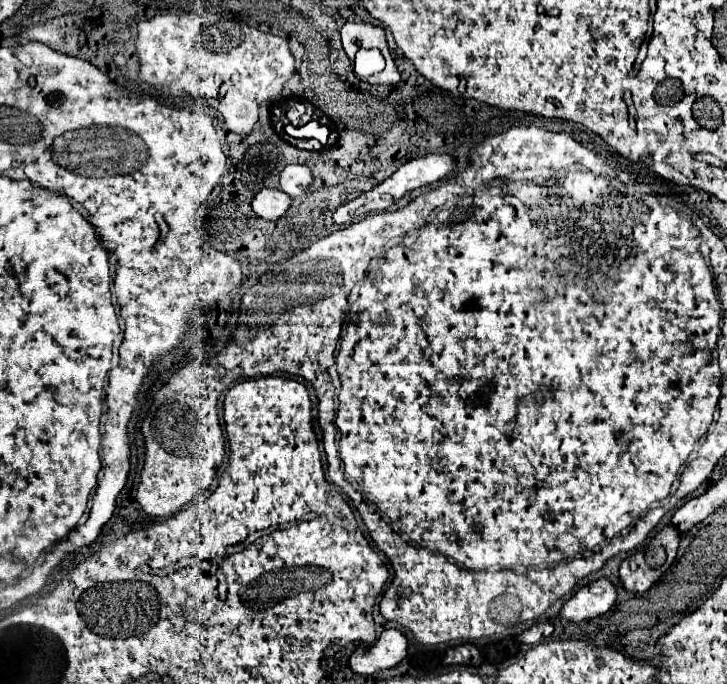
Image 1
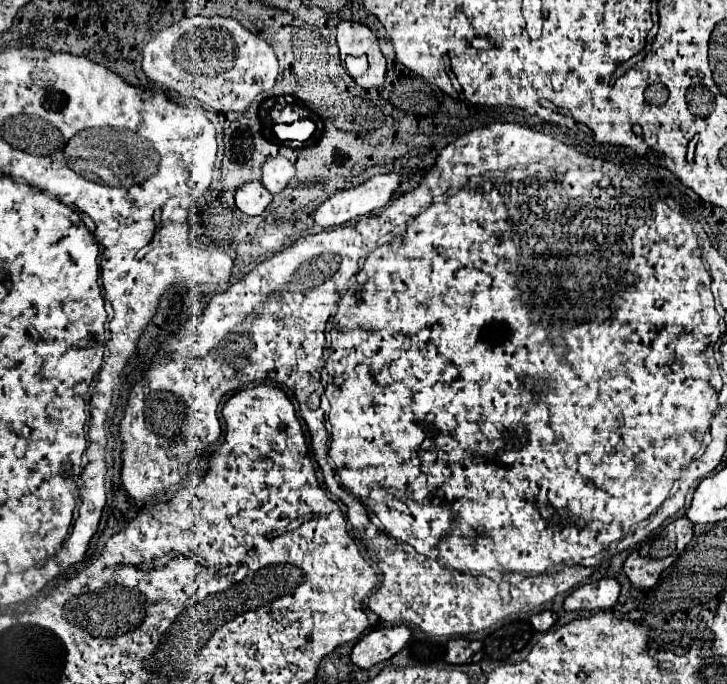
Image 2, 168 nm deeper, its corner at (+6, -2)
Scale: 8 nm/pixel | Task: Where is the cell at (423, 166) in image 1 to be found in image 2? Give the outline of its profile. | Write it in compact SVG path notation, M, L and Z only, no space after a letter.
M396 172L372 176L364 184L336 192L324 200L314 212L314 222L322 228L334 228L354 220L356 216L366 216L372 210L386 206L398 186L400 176Z

